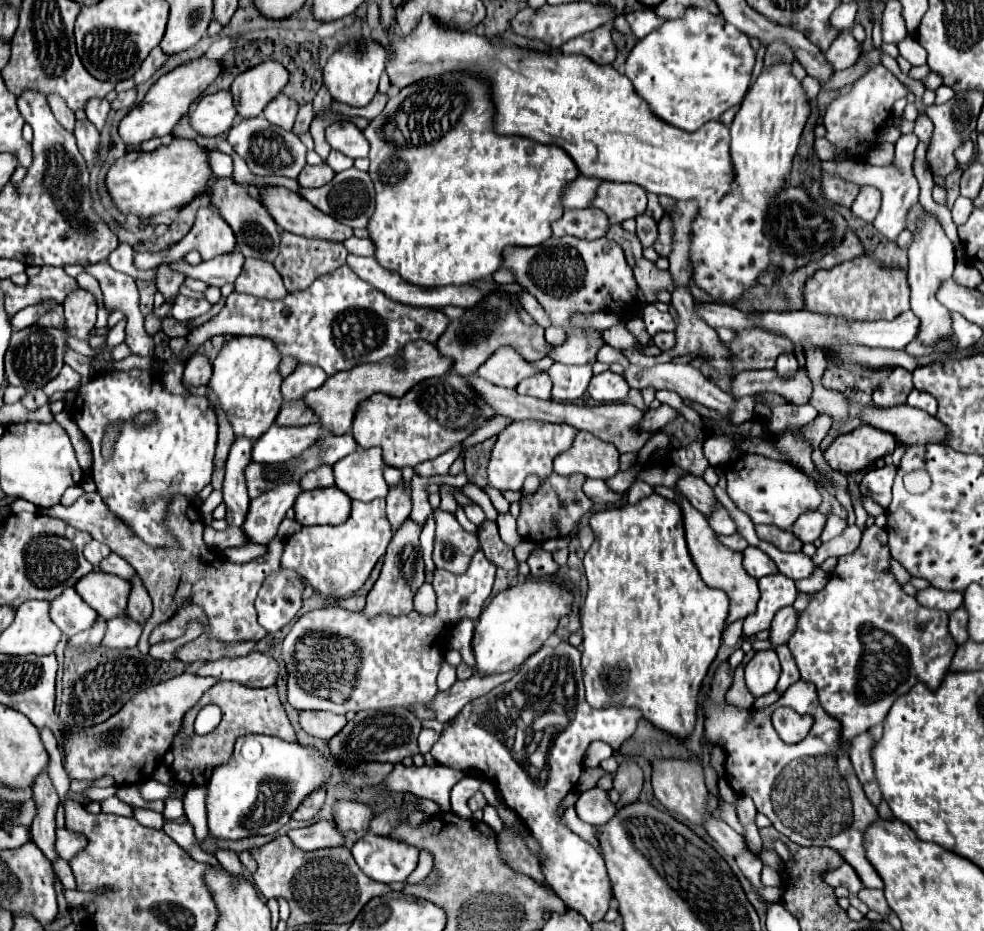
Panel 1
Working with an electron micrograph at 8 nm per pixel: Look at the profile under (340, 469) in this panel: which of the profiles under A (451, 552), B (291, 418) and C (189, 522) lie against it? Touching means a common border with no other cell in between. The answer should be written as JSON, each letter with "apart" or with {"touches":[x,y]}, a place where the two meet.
{"A":"apart","B":"apart","C":"apart"}

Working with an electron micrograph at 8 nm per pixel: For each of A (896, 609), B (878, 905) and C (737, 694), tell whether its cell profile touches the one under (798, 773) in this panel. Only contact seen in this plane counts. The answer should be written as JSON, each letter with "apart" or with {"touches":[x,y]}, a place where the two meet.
{"A":{"touches":[827,713]},"B":{"touches":[873,887]},"C":{"touches":[732,703]}}

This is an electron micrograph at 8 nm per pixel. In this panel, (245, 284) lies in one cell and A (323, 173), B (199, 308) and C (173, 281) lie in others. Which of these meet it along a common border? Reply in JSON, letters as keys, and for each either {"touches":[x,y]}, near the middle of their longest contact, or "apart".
{"A":"apart","B":"apart","C":"apart"}

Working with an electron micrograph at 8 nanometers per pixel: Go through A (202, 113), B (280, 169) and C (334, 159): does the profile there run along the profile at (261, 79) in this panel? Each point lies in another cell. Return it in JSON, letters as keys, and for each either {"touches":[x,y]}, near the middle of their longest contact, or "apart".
{"A":{"touches":[233,103]},"B":{"touches":[249,117]},"C":"apart"}

